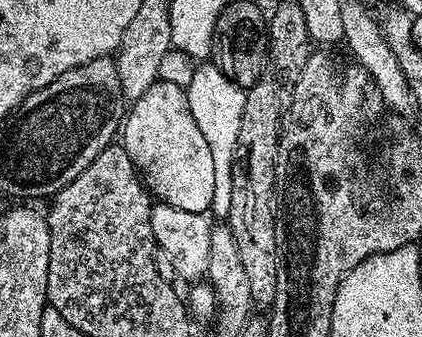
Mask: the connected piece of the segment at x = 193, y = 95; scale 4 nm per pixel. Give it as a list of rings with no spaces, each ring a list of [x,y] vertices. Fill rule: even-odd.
[[[204,62],[197,67],[186,91],[190,114],[194,114],[194,122],[198,122],[198,130],[202,130],[210,146],[210,155],[214,157],[214,198],[210,212],[215,219],[224,220],[227,219],[233,202],[233,162],[242,109],[245,106],[245,91],[226,78],[224,72],[212,62]]]

